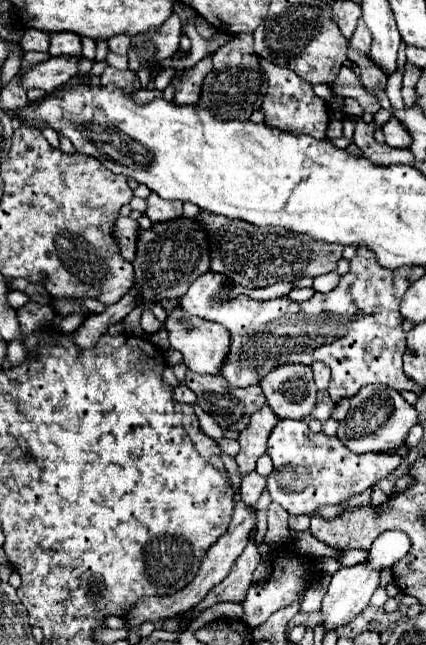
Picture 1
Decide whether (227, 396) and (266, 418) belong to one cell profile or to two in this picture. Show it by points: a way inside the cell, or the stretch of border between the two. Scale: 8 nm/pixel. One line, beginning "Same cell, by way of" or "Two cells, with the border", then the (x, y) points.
Two cells, with the border (240, 433), (249, 425), (251, 416), (255, 412), (257, 412), (257, 410), (260, 410), (266, 403)

